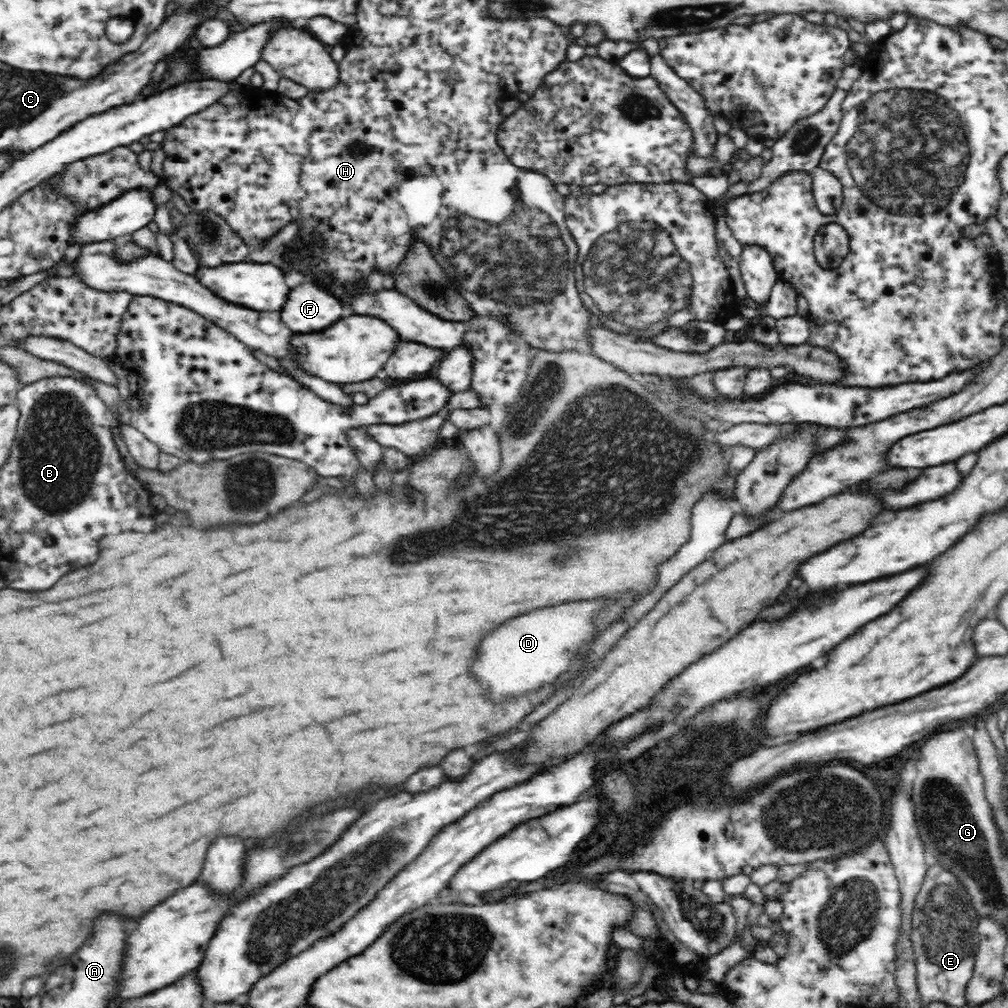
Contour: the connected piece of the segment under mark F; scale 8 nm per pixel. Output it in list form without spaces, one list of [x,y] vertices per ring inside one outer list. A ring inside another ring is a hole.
[[[306,282],[288,292],[280,316],[294,334],[306,334],[328,328],[346,312],[345,306],[336,295],[314,282]]]

